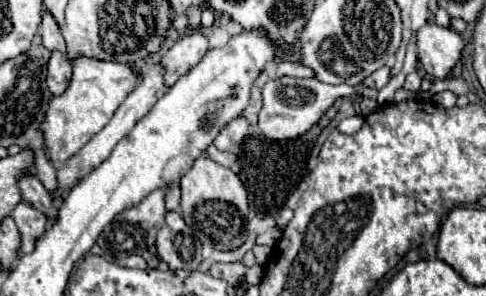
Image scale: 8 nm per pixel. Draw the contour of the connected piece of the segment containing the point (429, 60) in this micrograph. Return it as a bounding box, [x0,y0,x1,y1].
[416,21,462,79]

